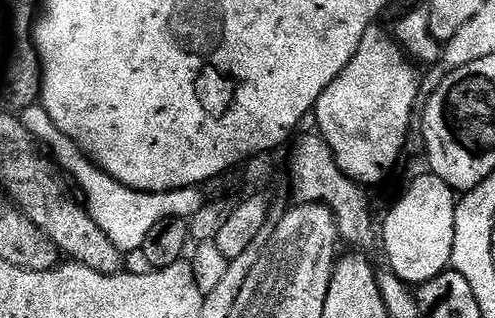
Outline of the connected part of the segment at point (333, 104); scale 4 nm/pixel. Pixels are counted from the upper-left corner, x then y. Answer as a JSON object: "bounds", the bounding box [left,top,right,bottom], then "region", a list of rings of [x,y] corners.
{"bounds":[316,28,420,187],"region":[[[378,28],[364,31],[356,55],[328,83],[316,106],[317,132],[334,152],[340,171],[363,187],[380,184],[401,159],[410,120],[416,117],[414,104],[418,97],[420,101],[420,77],[414,74],[411,58],[387,30],[386,34]]]}

